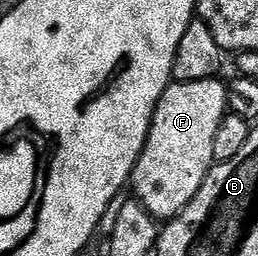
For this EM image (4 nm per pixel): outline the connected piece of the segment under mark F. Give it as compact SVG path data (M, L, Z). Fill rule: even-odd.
M220 77L194 82L170 81L155 108L145 147L135 164L131 179L131 190L133 186L134 192L137 193L134 194L136 201L141 202L153 218L168 220L179 216L179 212L183 212L183 208L187 208L187 204L195 200L195 192L199 192L203 180L215 165L215 132L219 132L219 124L224 120L229 105L229 91L226 83L221 81Z

